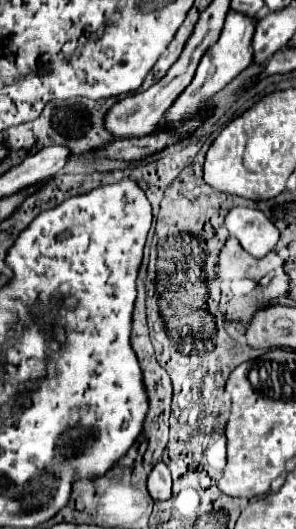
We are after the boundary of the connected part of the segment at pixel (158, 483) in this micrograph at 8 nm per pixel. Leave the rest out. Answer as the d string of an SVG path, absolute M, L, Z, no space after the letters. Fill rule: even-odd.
M156 463L156 467L152 469L152 473L148 475L148 491L152 495L152 499L156 501L166 501L170 499L170 489L172 489L172 477L170 477L170 469L166 467L166 463Z

